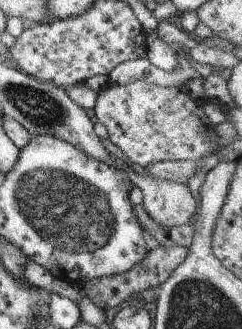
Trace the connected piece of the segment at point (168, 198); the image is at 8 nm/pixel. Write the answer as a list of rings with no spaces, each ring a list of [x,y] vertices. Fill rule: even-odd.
[[[128,173],[131,186],[142,192],[142,203],[147,215],[162,227],[179,227],[189,223],[196,203],[185,184],[150,175]]]

